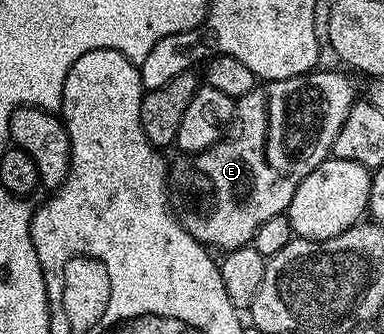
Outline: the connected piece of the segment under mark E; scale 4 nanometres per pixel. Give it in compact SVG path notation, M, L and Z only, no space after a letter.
M315 69L308 75L291 79L271 79L265 85L255 85L243 99L237 100L233 124L222 140L193 156L194 167L198 170L198 187L202 191L190 195L190 175L186 171L179 173L178 188L172 191L172 203L183 227L196 237L198 243L210 249L219 247L222 253L247 246L264 221L289 208L300 181L331 158L336 133L340 133L356 96L348 76L338 71L322 70Z

